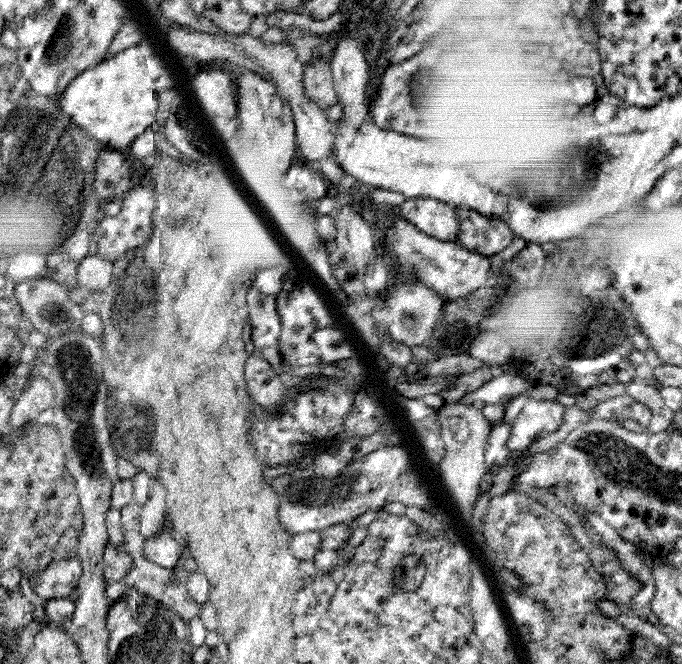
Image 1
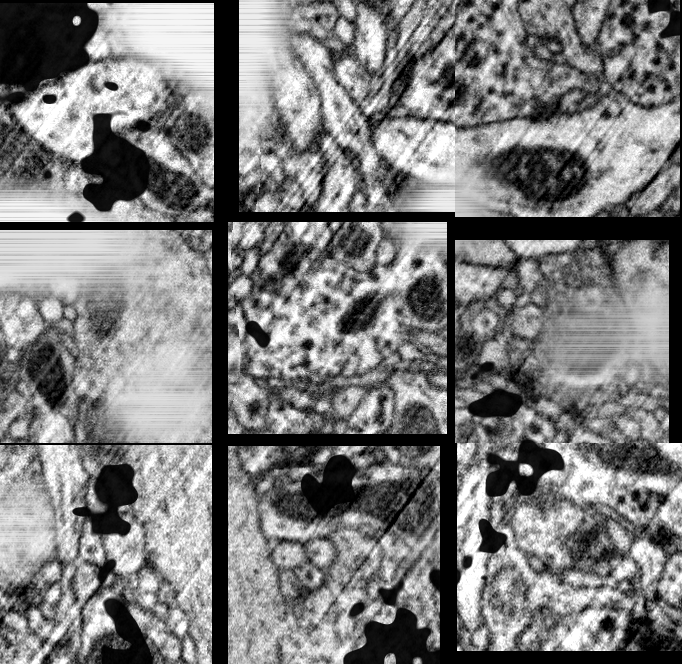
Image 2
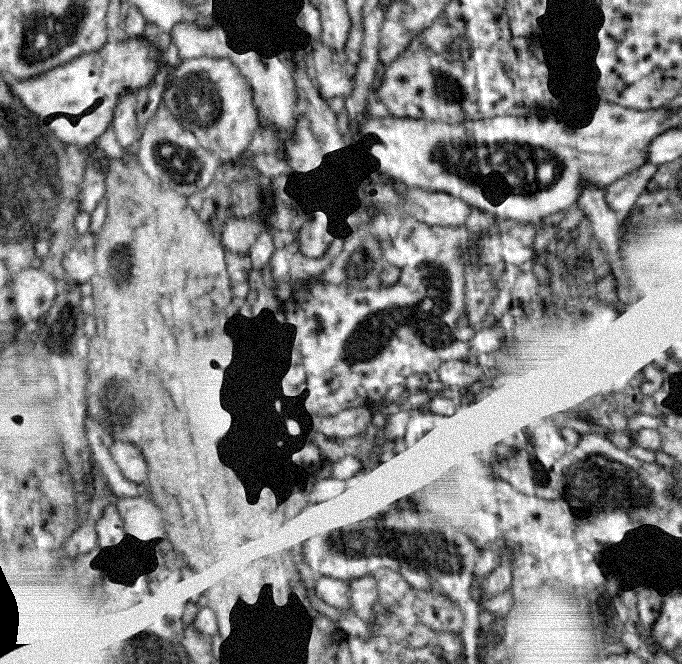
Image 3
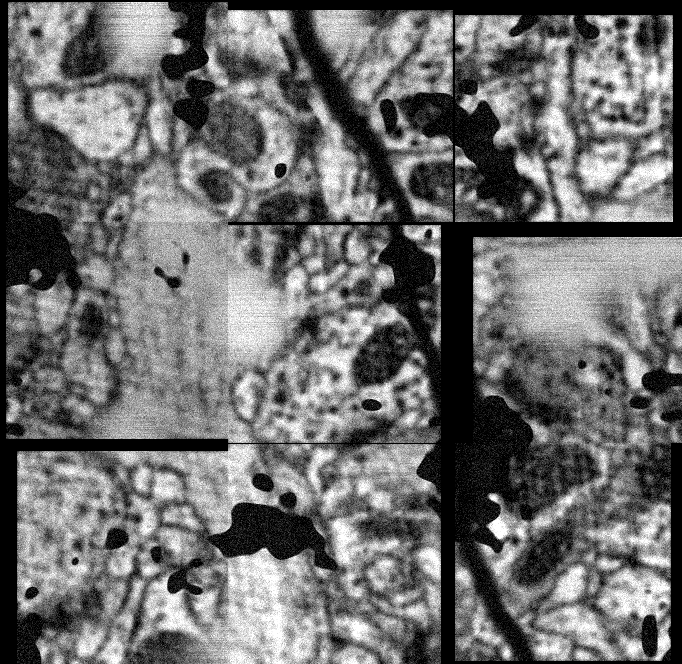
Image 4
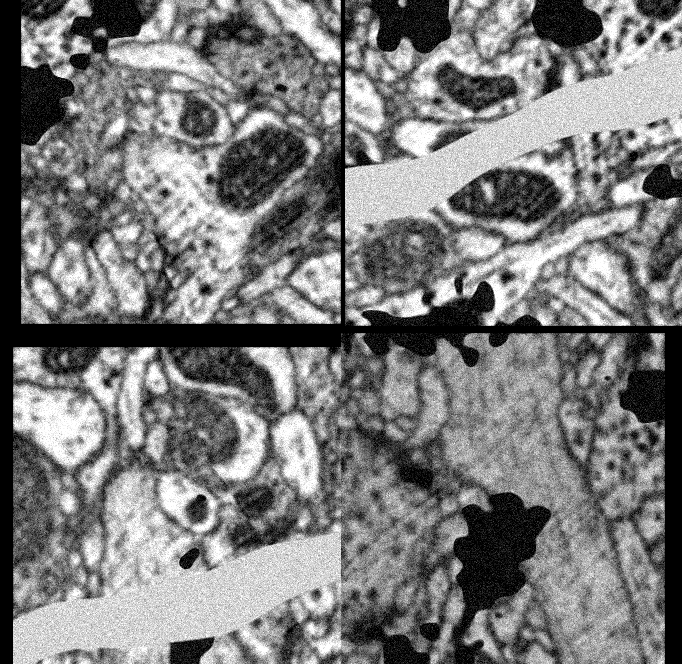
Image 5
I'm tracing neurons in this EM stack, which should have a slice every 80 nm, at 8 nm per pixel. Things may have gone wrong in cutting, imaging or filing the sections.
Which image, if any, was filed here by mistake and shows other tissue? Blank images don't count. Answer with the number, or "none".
none

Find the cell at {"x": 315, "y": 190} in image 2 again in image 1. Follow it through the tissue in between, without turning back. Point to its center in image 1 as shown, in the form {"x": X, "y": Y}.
{"x": 303, "y": 183}

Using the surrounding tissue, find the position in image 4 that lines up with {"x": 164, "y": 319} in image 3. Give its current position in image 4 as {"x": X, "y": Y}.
{"x": 192, "y": 331}

